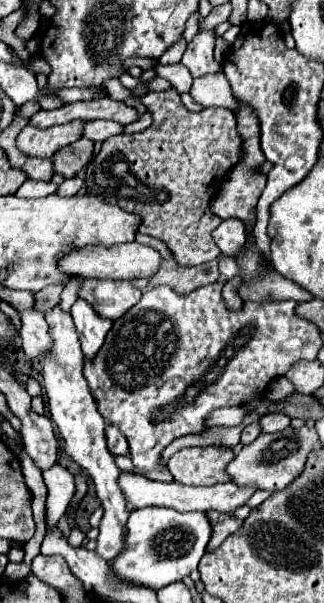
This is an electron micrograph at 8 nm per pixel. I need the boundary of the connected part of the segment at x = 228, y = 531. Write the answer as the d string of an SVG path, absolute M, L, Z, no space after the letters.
M210 511L206 513L210 523L212 523L212 539L210 539L210 545L208 545L208 551L210 549L216 549L228 535L232 535L234 531L238 531L242 527L242 521L236 519L234 515L228 515L228 513L220 513L220 511Z

